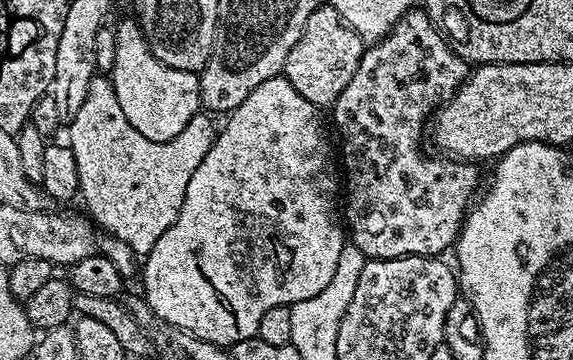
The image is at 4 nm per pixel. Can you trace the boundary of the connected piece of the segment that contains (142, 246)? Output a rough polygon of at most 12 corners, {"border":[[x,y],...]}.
{"border":[[95,77],[69,120],[91,220],[144,257],[218,129],[137,132]]}

